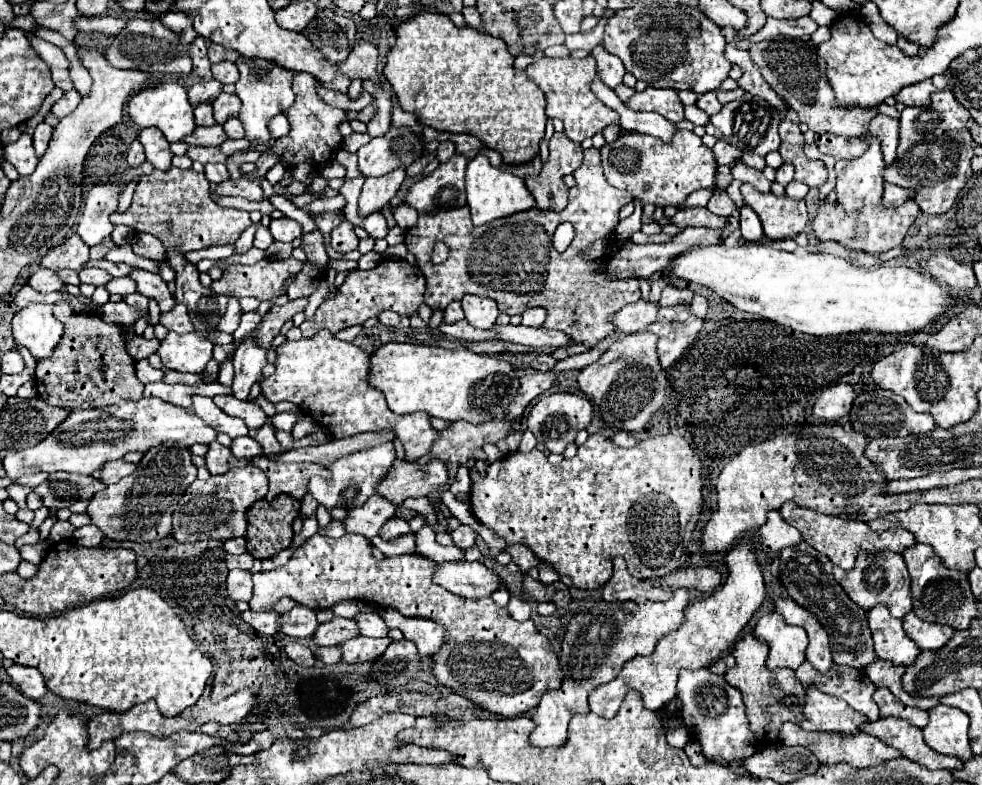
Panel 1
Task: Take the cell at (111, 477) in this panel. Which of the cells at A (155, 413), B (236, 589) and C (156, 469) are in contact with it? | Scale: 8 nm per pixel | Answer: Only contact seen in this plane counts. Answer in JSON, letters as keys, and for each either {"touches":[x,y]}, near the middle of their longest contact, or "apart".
{"A":{"touches":[107,460]},"B":"apart","C":{"touches":[122,477]}}

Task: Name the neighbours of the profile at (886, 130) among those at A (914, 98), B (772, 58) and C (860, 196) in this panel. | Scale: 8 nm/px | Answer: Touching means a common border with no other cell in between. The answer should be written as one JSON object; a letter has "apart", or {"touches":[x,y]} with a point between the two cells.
{"A":"apart","B":{"touches":[869,122]},"C":{"touches":[880,147]}}

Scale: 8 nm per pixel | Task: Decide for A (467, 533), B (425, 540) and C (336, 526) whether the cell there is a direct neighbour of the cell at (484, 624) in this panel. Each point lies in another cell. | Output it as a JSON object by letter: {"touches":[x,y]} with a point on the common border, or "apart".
{"A":"apart","B":{"touches":[426,557]},"C":{"touches":[331,537]}}

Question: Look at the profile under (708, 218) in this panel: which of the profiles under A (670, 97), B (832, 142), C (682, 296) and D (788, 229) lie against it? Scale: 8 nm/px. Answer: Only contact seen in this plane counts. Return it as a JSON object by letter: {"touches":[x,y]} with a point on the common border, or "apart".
{"A":"apart","B":"apart","C":"apart","D":"apart"}

